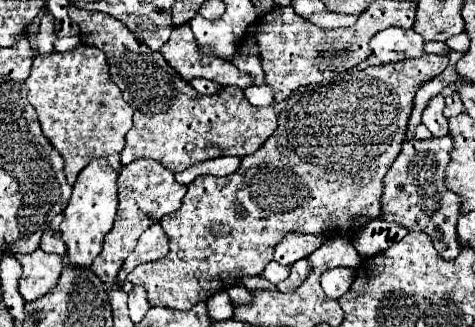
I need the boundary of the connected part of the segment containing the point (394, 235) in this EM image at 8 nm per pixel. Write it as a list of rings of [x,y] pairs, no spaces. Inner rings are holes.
[[[374,219],[370,221],[366,227],[362,227],[358,231],[358,235],[354,237],[354,249],[362,255],[362,257],[370,257],[381,253],[394,243],[398,243],[408,231],[404,227],[386,223],[384,220]]]

